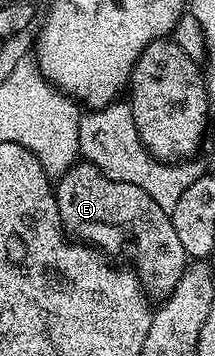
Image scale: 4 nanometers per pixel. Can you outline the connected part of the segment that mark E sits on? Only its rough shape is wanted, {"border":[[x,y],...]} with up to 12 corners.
{"border":[[82,159],[54,186],[74,240],[165,299],[189,258],[168,210]]}

